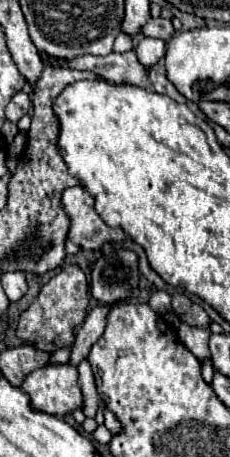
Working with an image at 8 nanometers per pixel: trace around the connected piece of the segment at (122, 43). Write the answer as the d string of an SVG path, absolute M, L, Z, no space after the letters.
M121 32L117 38L115 38L115 48L113 48L115 52L129 52L129 50L133 50L133 38L129 36L129 34L125 34L125 32Z

